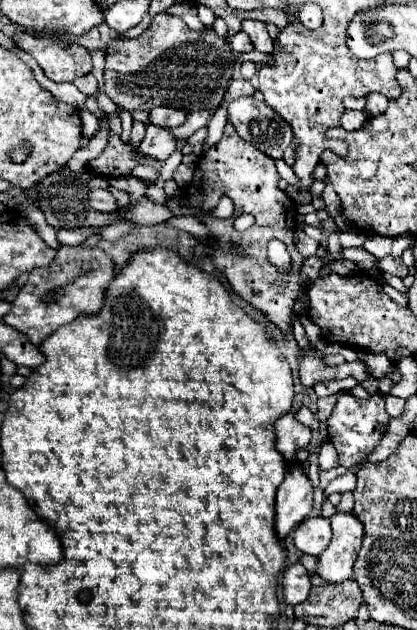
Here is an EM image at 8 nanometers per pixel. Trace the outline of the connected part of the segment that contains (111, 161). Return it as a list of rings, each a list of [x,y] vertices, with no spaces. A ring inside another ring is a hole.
[[[133,121],[133,131],[131,131],[131,139],[125,143],[121,139],[121,143],[113,143],[111,145],[111,139],[105,147],[105,151],[95,159],[91,161],[89,169],[95,173],[95,175],[101,175],[101,177],[123,177],[123,175],[131,175],[131,169],[135,165],[139,165],[137,159],[147,159],[147,163],[151,165],[159,165],[161,161],[157,159],[151,159],[151,157],[145,157],[141,151],[139,151],[139,145],[145,137],[145,125],[141,121]]]

